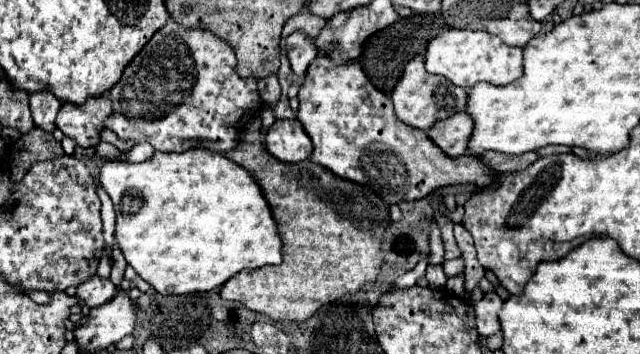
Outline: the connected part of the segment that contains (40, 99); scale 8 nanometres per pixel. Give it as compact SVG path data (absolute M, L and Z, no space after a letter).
M43 90L43 94L29 94L29 106L33 112L33 120L39 128L53 132L55 130L55 116L61 108L59 98L51 94L51 90Z

